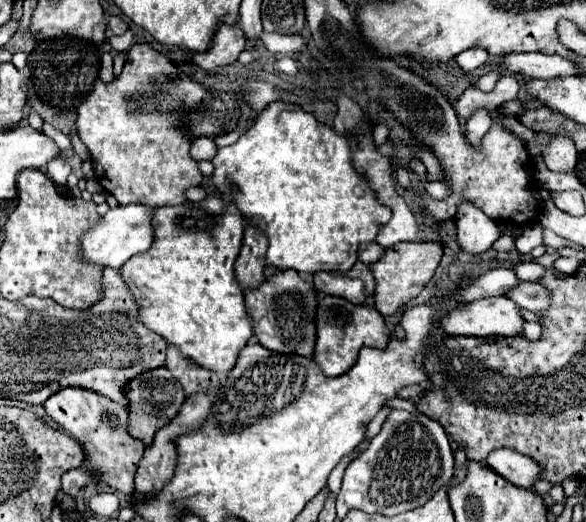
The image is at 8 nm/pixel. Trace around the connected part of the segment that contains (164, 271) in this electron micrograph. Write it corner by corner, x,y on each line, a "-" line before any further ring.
209,195
203,201
189,201
177,207
159,207
155,211
155,245
151,245
147,253
131,257
131,261
121,267
127,287
135,293
143,323
167,343
177,345
183,357
193,359
197,365
207,367
217,375
227,375
235,367
239,351
253,335
253,319
245,307
243,287
233,271
243,241
243,229
245,219
235,201
225,203
221,195

